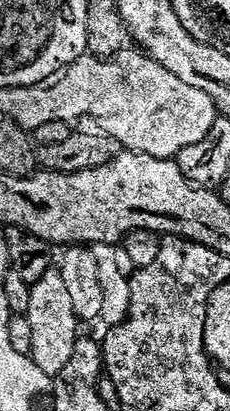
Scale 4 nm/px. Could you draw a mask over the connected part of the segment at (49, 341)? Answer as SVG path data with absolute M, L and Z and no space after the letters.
M52 268L30 287L28 312L25 316L32 329L30 358L45 375L53 378L68 364L78 341L80 329L61 269Z

